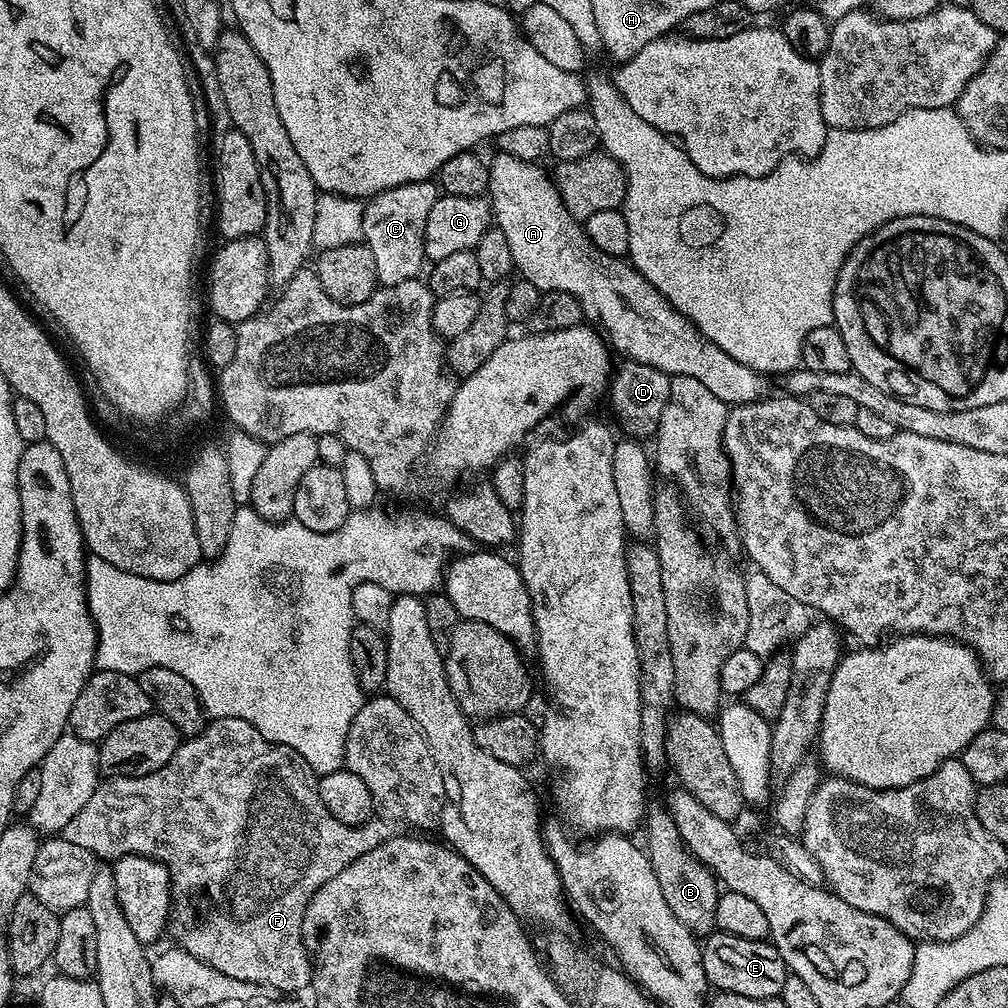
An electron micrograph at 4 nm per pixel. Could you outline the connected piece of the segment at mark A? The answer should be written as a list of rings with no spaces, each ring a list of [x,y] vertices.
[[[505,152],[491,157],[488,165],[488,192],[494,224],[502,230],[502,234],[506,234],[510,254],[514,254],[515,271],[523,279],[532,282],[541,294],[561,292],[578,298],[584,311],[584,320],[595,325],[617,353],[625,352],[623,355],[627,359],[654,366],[667,376],[698,378],[698,382],[702,382],[702,386],[706,386],[714,398],[729,406],[761,399],[765,395],[765,377],[750,366],[742,366],[742,362],[734,362],[734,358],[730,358],[722,346],[714,346],[714,342],[707,340],[698,326],[690,322],[690,318],[682,315],[657,288],[650,286],[648,279],[633,268],[627,259],[602,254],[602,250],[598,250],[598,246],[594,246],[594,242],[590,242],[584,233],[583,223],[575,220],[570,210],[566,210],[553,177],[549,173],[547,176],[540,167],[539,163],[519,160]]]

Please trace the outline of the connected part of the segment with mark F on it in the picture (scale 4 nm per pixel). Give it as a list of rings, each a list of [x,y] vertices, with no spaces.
[[[242,718],[213,719],[197,736],[185,739],[174,754],[174,758],[170,758],[170,762],[166,762],[162,770],[145,776],[113,776],[97,783],[94,794],[90,794],[90,802],[86,802],[86,806],[82,806],[82,810],[78,810],[78,814],[74,814],[70,822],[66,822],[62,836],[63,839],[74,842],[74,846],[82,846],[82,850],[90,850],[93,856],[104,862],[115,862],[121,856],[130,855],[145,856],[162,862],[168,868],[172,879],[172,895],[177,901],[205,896],[212,903],[208,920],[204,916],[196,920],[196,912],[192,908],[175,909],[170,928],[171,931],[176,931],[175,943],[181,949],[229,978],[241,979],[244,983],[264,988],[265,986],[277,988],[280,991],[277,993],[280,994],[304,994],[300,992],[307,993],[312,986],[312,961],[308,947],[304,944],[306,906],[310,906],[314,894],[322,890],[322,886],[326,886],[326,882],[330,882],[334,874],[342,874],[342,870],[346,870],[350,862],[362,858],[362,854],[370,854],[374,846],[391,840],[394,835],[393,825],[383,818],[373,818],[358,825],[338,822],[338,818],[334,818],[334,814],[326,810],[318,794],[319,785],[316,771],[308,765],[306,758],[302,758],[302,754],[298,754],[290,746],[282,746],[262,738],[262,734],[258,734],[258,730],[254,730],[250,722],[242,722]]]

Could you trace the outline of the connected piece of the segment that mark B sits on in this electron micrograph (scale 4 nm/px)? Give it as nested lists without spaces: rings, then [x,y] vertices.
[[[649,807],[646,812],[646,828],[647,824],[648,861],[652,863],[652,869],[658,878],[658,886],[662,886],[666,906],[670,906],[670,910],[674,910],[674,918],[678,918],[678,922],[682,922],[682,926],[686,926],[694,934],[711,933],[716,928],[716,907],[721,894],[716,876],[680,841],[678,826],[674,826],[674,818],[667,807]]]

